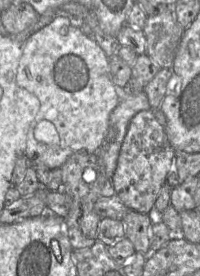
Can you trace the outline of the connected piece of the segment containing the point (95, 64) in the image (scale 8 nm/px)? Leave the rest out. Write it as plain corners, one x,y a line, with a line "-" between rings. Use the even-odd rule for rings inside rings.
66,16
55,17
51,23
31,34
25,41
16,83
33,93
40,103
36,119
32,122
27,135
25,155
31,165
43,165
50,170
61,168
72,154
79,151
98,152
109,140
110,115
124,96
124,89
116,86
110,78
109,60
98,43
-
42,120
54,124
60,138
58,145
44,144
36,140
35,128

